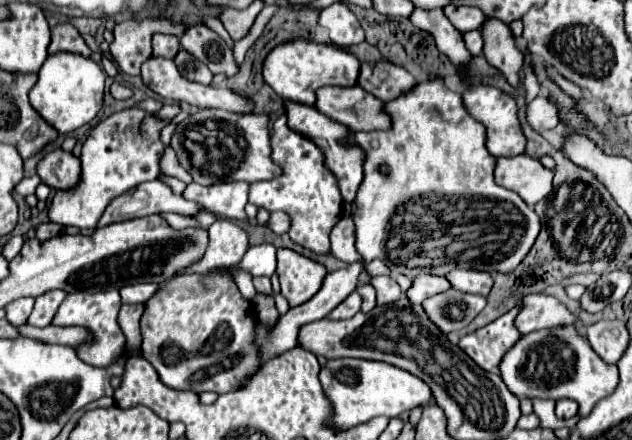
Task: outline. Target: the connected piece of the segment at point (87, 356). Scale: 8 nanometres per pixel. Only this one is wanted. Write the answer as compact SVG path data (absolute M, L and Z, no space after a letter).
M106 291L106 293L72 293L66 297L66 301L60 305L56 317L52 319L52 325L82 325L92 329L94 333L94 343L90 345L82 345L78 347L78 355L82 361L96 365L96 367L108 367L112 363L116 363L122 355L124 355L124 347L126 347L126 337L118 325L118 311L120 311L120 295L118 291Z

